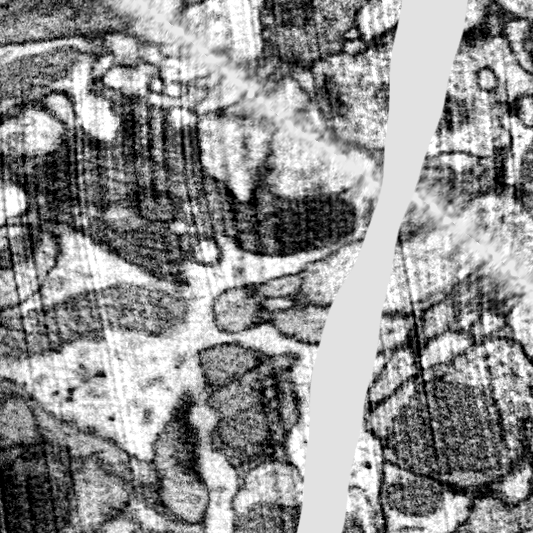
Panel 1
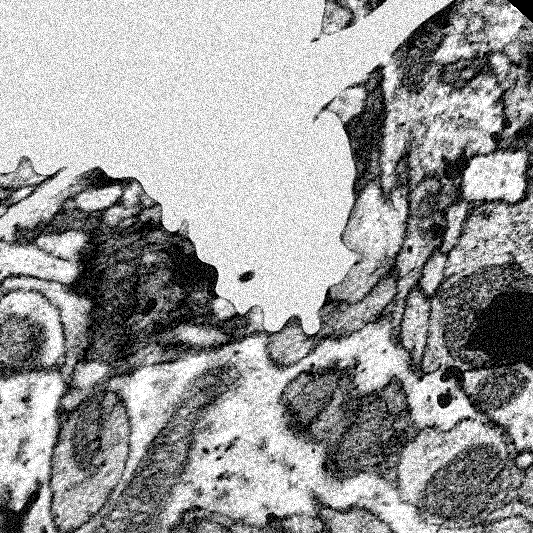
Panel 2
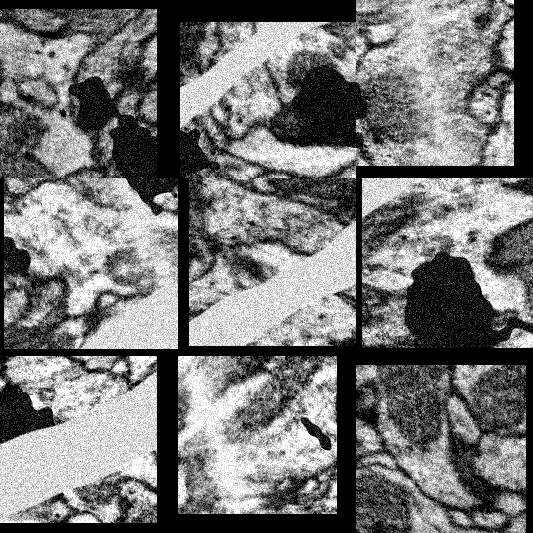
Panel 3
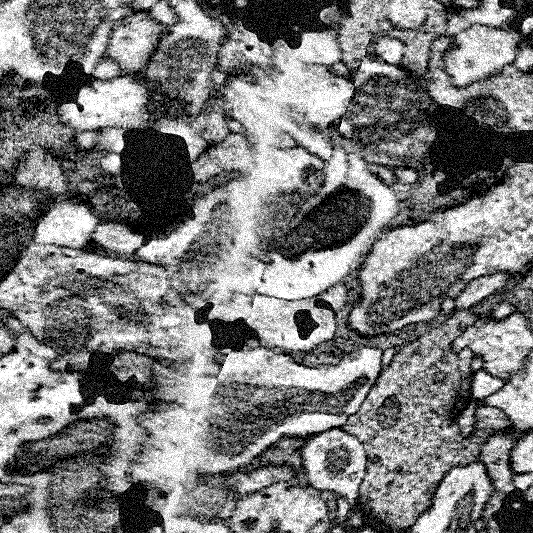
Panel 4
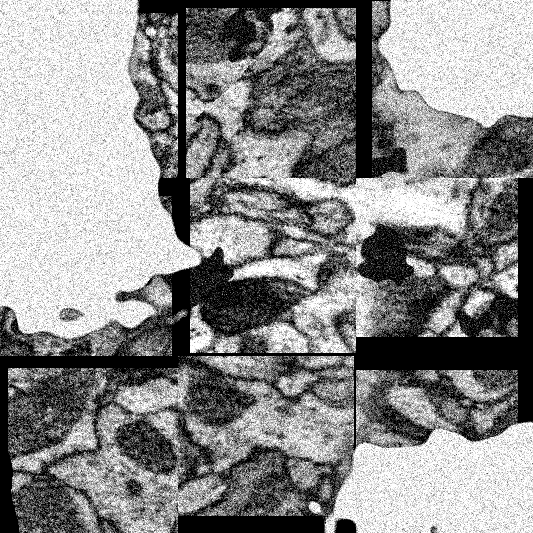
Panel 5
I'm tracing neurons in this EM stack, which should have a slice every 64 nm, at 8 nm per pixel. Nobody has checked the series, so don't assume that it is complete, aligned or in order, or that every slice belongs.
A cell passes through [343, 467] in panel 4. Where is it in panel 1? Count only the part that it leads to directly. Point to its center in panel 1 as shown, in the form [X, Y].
[416, 510]

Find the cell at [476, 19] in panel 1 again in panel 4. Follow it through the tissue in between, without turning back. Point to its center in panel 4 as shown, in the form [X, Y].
[324, 50]

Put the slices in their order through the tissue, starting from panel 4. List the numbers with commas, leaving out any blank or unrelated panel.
4, 3, 5, 2, 1

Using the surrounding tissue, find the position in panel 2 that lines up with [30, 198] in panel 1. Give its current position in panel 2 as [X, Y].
[68, 367]

